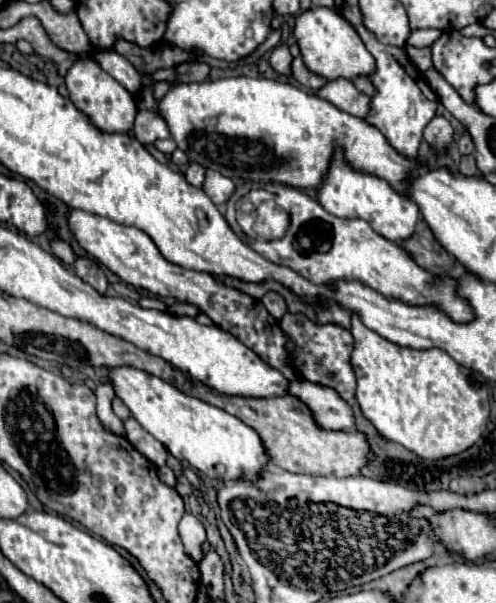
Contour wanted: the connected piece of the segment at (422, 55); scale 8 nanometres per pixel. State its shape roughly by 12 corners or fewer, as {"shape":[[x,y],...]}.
{"shape":[[405,45],[409,59],[421,73],[433,67],[431,47]]}

